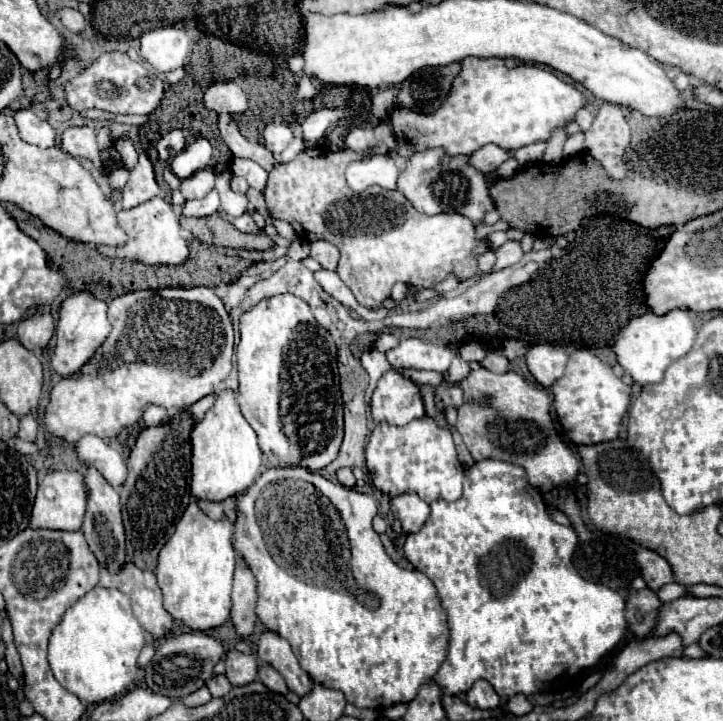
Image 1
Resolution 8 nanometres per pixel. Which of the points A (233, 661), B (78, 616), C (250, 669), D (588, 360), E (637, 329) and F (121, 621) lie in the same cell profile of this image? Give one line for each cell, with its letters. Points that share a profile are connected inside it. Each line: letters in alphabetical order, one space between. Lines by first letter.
A C
B F
D
E

